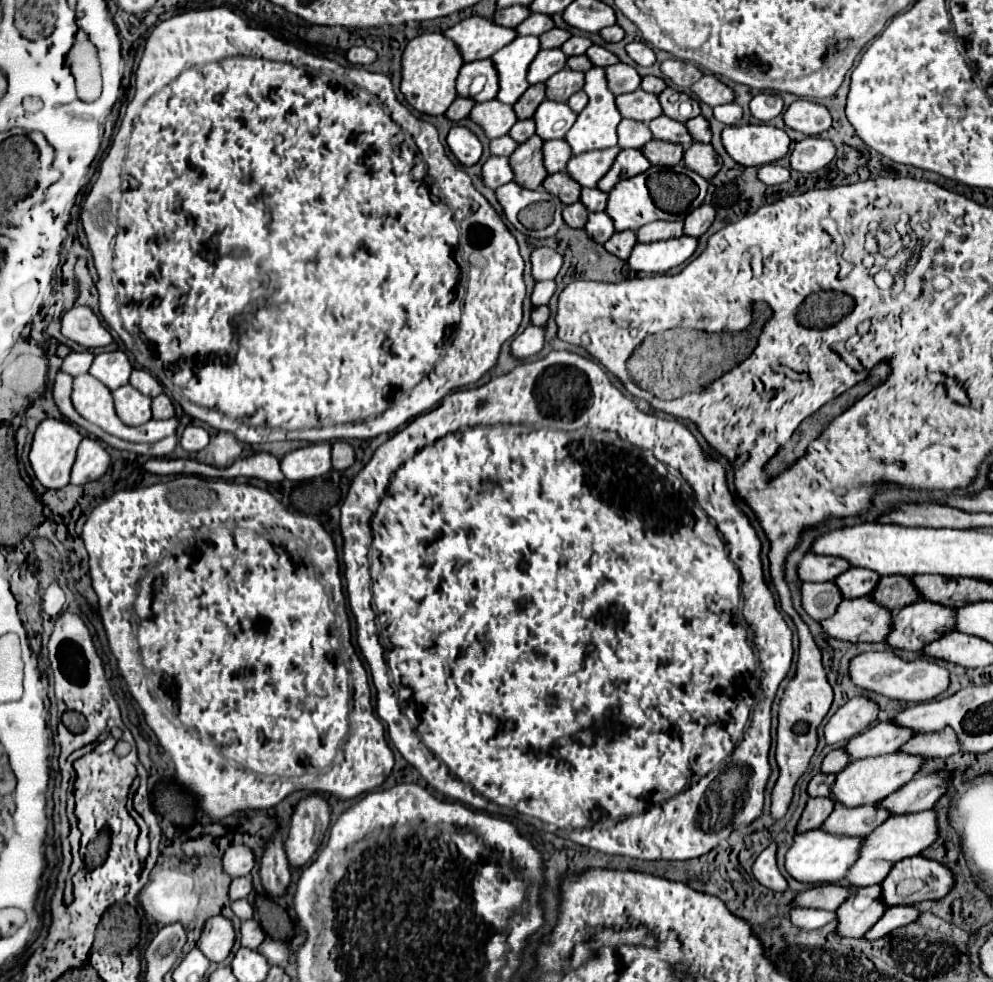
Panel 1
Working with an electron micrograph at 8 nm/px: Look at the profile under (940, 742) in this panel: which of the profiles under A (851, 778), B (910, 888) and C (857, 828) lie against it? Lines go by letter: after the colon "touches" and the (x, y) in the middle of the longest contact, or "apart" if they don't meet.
A: touches (911, 754)
B: apart
C: apart

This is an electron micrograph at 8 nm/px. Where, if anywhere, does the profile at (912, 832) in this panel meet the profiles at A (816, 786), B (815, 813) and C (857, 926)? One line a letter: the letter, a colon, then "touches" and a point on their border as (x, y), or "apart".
A: apart
B: apart
C: touches (867, 885)

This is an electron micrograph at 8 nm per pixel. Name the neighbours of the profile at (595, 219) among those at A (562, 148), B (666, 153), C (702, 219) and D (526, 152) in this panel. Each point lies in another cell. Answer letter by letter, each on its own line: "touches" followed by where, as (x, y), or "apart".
A: apart
B: apart
C: apart
D: apart

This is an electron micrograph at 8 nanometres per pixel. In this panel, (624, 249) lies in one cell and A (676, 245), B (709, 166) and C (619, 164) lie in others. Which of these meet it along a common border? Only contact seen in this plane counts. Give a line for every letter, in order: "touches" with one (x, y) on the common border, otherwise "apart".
A: touches (631, 252)
B: apart
C: apart

